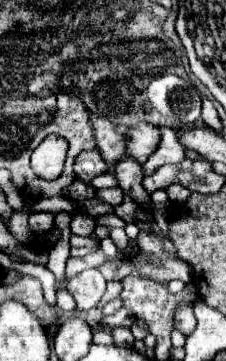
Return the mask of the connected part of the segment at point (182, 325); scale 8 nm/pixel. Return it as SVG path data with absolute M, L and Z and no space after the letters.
M181 304L177 310L175 310L175 318L173 318L175 322L175 328L179 330L179 332L183 332L183 334L191 334L193 330L195 330L195 324L197 324L197 320L195 320L195 314L193 314L193 306L191 304Z

